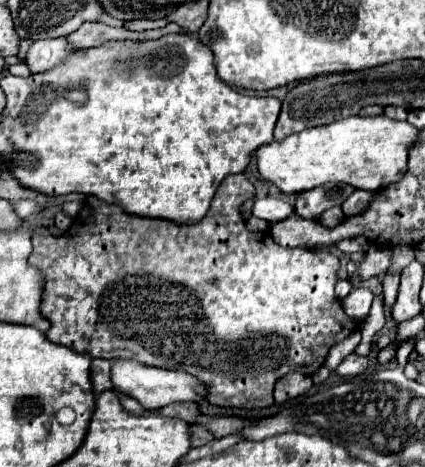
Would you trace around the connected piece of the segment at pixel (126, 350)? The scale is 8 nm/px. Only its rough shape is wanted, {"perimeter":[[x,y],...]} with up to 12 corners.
{"perimeter":[[96,196],[32,232],[46,338],[270,408],[358,330],[338,256]]}

